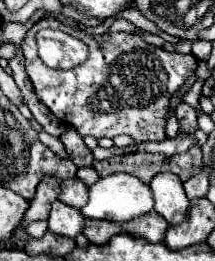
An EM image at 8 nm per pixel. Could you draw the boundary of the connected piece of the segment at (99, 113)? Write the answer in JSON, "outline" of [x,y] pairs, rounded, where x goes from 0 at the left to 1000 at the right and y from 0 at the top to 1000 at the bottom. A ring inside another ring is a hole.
{"outline":[[[219,61],[181,84],[200,107],[256,107],[340,130],[414,184],[414,215],[386,245],[330,268],[237,268],[172,207],[163,130],[181,107],[144,107],[107,146],[116,268],[153,322],[172,375],[302,475],[349,483],[377,521],[498,521],[553,513],[609,521],[628,544],[749,544],[777,529],[767,483],[795,444],[795,368],[898,284],[916,230],[898,207],[777,199],[721,184],[609,123],[535,123],[479,138],[405,138],[377,115],[274,92],[265,69]]]}

